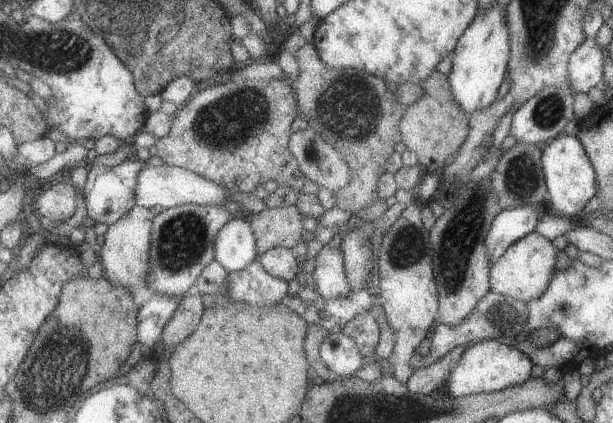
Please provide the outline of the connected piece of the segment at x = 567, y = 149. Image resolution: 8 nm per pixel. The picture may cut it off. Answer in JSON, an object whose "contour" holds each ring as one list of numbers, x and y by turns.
{"contour":[[562,133,548,143,540,146,541,167,548,193,546,210,565,217,577,217,583,206,595,196,595,172,589,163,580,141,574,136]]}

